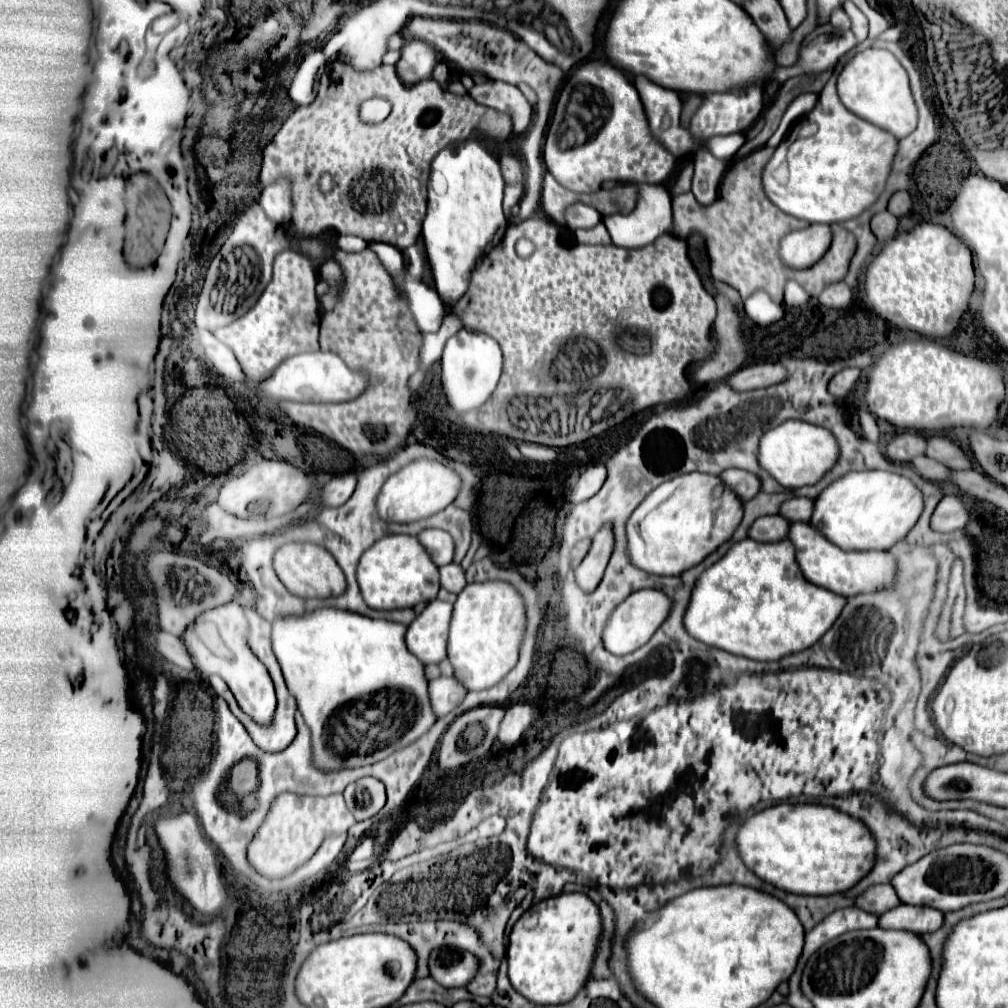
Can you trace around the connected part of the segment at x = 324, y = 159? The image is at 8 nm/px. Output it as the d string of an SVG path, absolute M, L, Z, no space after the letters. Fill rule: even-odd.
M392 65L378 67L376 71L358 73L352 67L346 67L342 73L342 81L332 81L332 67L326 69L322 75L320 91L316 99L306 105L298 107L280 127L280 131L272 137L272 141L262 149L262 169L260 169L260 183L268 185L278 175L288 175L292 181L292 223L302 237L316 237L324 231L336 231L340 235L356 235L364 241L382 241L398 247L404 251L406 247L414 245L420 237L420 225L426 215L426 185L430 175L430 163L438 151L452 143L466 141L474 135L486 135L498 141L504 141L512 133L512 121L506 113L494 111L486 105L476 103L468 93L454 95L438 85L434 79L422 79L412 87L406 87L396 69ZM356 87L362 87L362 101L368 97L384 97L392 103L392 113L378 125L366 125L356 115L356 105L360 103L358 95L354 93ZM322 173L330 173L334 177L334 189L328 195L318 191L318 179ZM402 221L406 225L406 233L398 235L394 231L396 223Z

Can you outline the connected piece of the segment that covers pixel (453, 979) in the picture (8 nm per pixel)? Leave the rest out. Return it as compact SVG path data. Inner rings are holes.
M438 947L430 955L430 975L442 987L466 987L478 971L478 957L458 947Z

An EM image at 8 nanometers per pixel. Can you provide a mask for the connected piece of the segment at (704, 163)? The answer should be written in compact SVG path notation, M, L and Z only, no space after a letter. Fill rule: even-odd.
M700 149L694 155L694 165L696 173L692 181L692 193L700 205L708 205L718 195L718 185L728 167L728 161L716 159L706 149Z

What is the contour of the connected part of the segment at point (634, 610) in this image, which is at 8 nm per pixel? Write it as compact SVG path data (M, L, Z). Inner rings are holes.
M658 589L634 591L630 597L626 597L626 601L622 601L614 609L612 617L608 619L608 625L604 629L604 647L614 655L628 655L628 653L636 651L638 647L642 647L650 641L650 637L656 633L656 629L666 621L670 609L672 609L672 599L666 593L662 593Z

